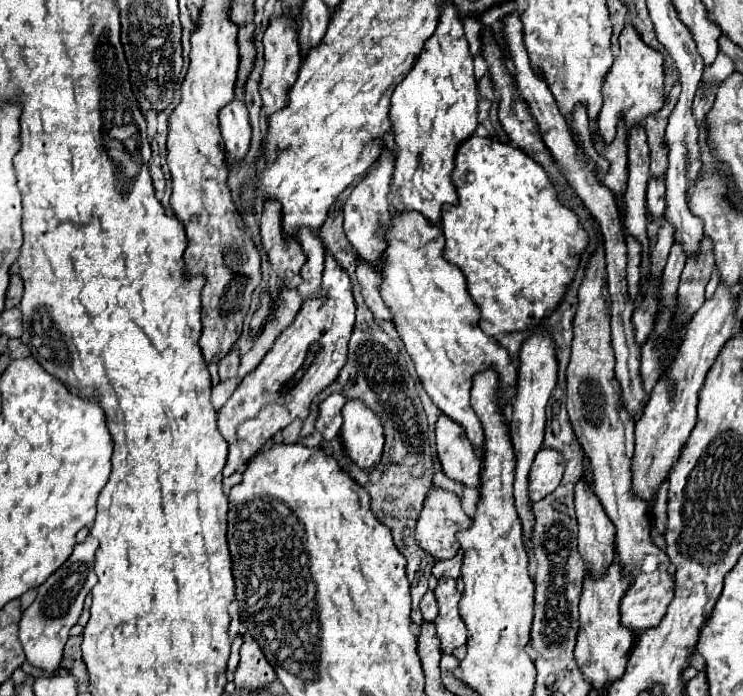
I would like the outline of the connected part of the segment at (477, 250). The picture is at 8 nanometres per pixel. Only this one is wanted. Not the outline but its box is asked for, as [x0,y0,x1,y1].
[441,135,587,337]

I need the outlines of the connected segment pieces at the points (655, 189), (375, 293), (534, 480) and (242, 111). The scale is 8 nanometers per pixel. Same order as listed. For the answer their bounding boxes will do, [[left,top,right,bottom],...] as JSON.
[[647,177,665,219],[357,257,393,321],[529,449,565,501],[219,99,251,159]]

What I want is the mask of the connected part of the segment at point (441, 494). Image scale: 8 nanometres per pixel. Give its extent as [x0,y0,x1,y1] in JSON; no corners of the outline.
[415,487,471,559]

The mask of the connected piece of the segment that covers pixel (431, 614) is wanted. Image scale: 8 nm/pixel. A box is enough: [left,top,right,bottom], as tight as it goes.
[421,589,437,621]

